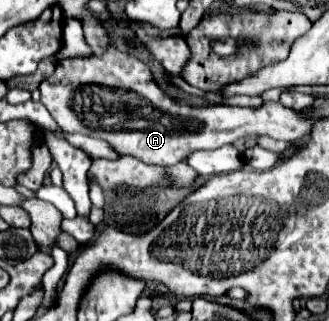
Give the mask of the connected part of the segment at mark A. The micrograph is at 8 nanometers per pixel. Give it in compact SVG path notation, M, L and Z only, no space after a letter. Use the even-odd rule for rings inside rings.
M106 46L102 56L58 60L52 76L40 84L42 104L66 132L80 132L108 140L120 156L134 156L144 164L172 166L196 150L216 150L238 138L268 134L276 140L304 140L310 120L284 108L280 102L264 102L262 108L236 108L228 104L192 106L188 100L174 100L154 80L154 74L140 58L120 52L120 46Z

